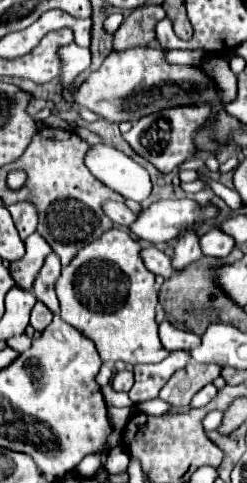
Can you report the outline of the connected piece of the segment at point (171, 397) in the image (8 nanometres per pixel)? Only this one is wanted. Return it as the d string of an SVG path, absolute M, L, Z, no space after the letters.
M191 361L187 367L179 369L167 385L161 389L159 399L167 401L171 407L191 407L191 397L203 389L207 383L221 375L219 365L201 365Z

